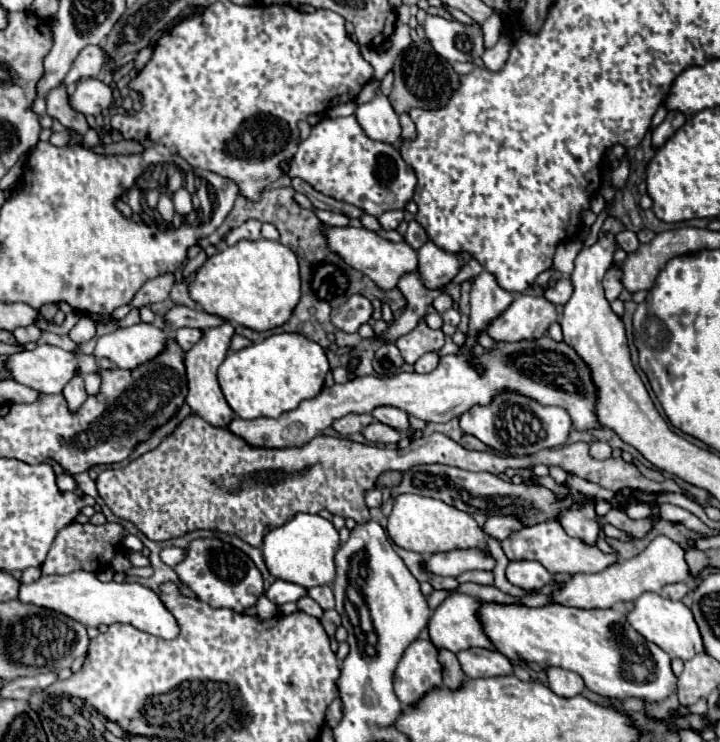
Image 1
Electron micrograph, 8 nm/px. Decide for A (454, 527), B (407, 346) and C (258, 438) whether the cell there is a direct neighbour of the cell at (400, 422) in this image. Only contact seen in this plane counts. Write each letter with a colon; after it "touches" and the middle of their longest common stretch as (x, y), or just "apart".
A: apart
B: apart
C: touches (390, 406)

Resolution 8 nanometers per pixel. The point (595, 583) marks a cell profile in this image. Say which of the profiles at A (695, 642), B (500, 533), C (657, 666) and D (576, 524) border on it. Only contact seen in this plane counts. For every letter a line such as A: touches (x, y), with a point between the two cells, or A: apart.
A: touches (645, 592)
B: apart
C: touches (584, 608)
D: apart

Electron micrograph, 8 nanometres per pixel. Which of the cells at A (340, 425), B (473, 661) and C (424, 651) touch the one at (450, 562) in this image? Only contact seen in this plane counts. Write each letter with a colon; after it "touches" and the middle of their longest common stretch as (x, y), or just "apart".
A: apart
B: apart
C: apart

